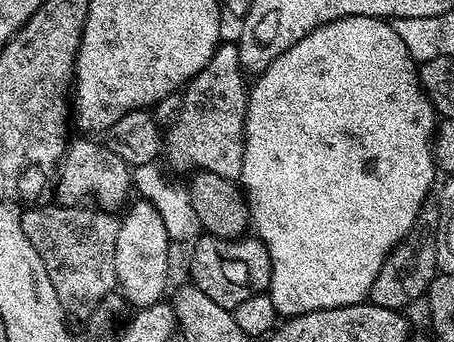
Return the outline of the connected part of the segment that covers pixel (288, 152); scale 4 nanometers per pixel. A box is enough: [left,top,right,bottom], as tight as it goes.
[240,17,436,318]

